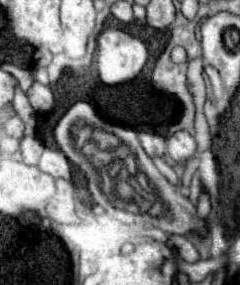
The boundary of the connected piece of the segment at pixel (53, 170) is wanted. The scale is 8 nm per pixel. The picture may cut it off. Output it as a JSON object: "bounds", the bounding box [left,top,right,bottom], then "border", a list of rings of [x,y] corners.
{"bounds":[39,149,71,179],"border":[[[45,149],[39,159],[39,169],[55,179],[71,179],[71,163],[59,149]]]}

